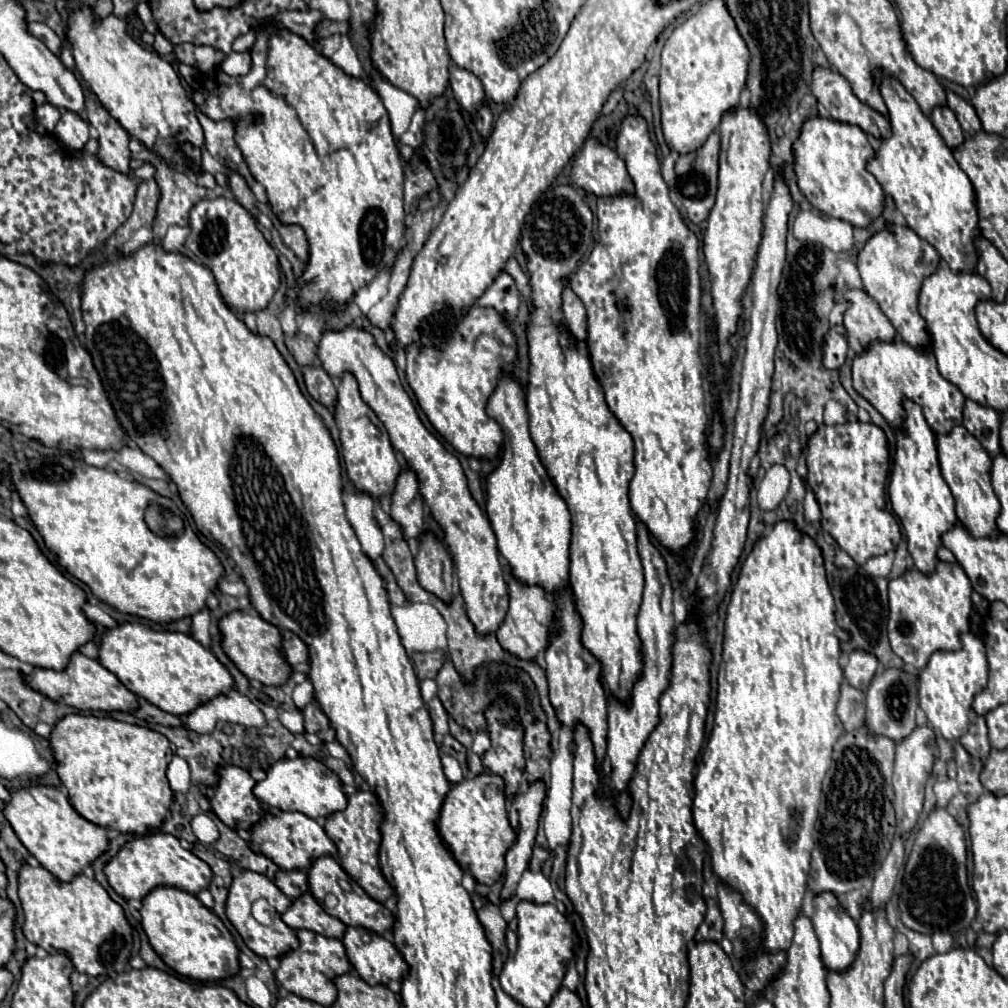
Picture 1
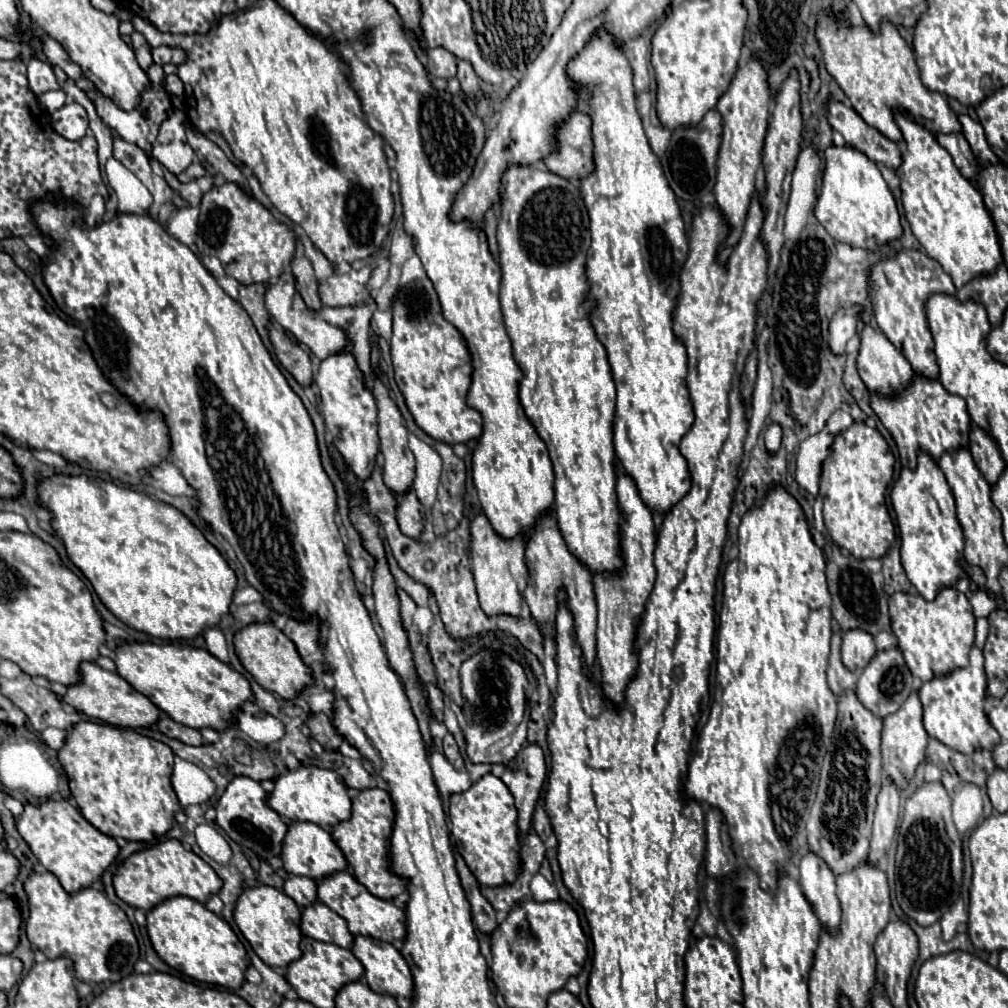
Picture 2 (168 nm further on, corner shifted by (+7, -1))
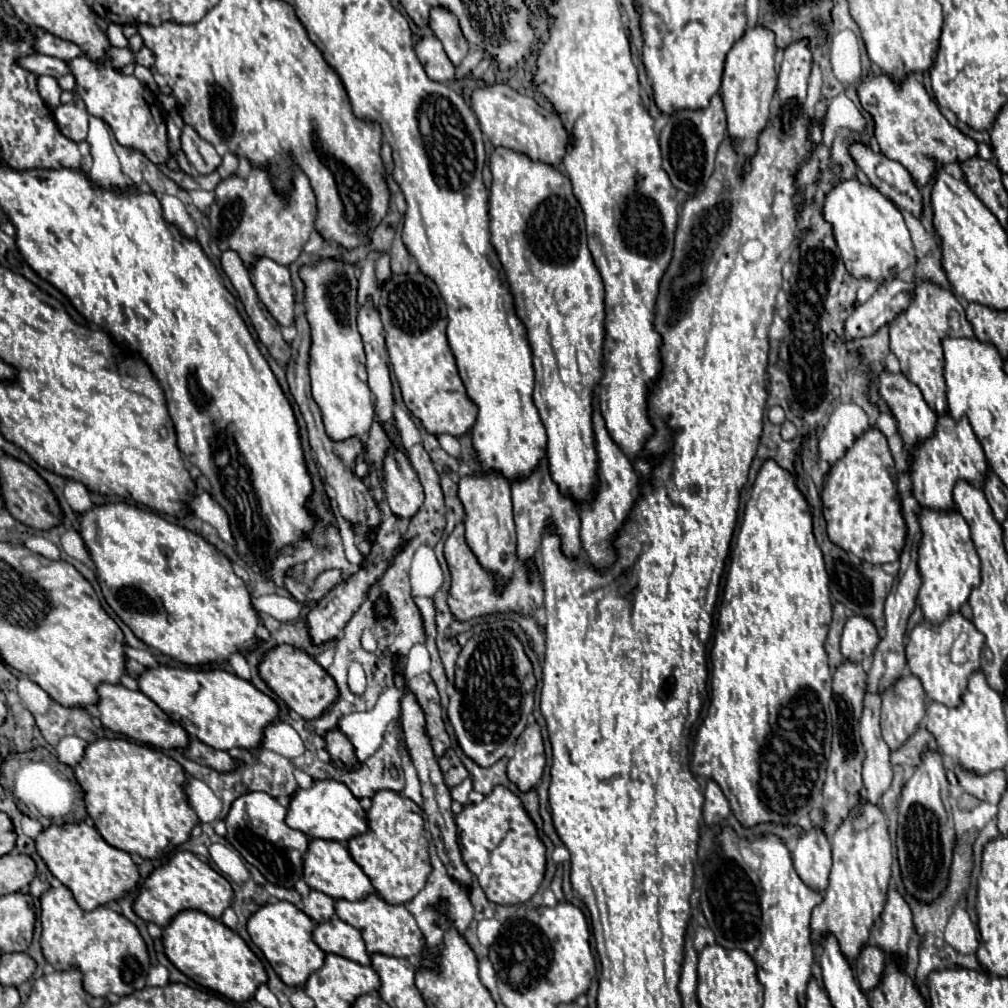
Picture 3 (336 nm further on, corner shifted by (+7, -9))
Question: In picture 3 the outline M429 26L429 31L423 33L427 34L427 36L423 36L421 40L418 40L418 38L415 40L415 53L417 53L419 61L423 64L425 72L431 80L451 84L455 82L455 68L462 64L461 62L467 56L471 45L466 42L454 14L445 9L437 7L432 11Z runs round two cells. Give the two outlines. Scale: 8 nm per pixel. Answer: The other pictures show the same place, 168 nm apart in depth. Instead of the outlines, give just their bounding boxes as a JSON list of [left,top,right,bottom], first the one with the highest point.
[[429,7,471,68],[414,31,456,84]]

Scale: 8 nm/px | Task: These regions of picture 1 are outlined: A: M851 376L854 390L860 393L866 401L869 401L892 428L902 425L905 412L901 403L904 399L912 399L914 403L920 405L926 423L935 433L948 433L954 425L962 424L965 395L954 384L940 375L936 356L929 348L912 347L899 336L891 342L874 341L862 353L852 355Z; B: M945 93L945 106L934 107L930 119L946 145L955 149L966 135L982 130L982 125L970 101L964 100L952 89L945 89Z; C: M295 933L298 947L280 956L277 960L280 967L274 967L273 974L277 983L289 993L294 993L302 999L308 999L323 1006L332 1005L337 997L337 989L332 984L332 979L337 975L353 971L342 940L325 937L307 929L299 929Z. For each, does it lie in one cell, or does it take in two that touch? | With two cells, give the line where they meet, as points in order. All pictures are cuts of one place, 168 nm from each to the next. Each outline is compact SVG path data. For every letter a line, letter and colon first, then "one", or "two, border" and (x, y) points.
A: one
B: two, border (945, 106), (952, 111), (966, 134)
C: one

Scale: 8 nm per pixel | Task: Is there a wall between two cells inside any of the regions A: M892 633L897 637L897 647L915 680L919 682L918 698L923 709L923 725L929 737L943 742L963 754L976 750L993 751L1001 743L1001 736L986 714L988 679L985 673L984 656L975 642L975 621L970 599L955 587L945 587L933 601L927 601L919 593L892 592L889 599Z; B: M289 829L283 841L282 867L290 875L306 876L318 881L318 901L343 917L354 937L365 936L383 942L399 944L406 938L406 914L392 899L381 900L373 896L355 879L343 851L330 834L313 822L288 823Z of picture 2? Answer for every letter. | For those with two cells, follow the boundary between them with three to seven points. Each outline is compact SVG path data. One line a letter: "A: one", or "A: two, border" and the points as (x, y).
A: two, border (974, 645), (969, 650), (969, 662), (966, 666), (956, 667), (948, 673), (919, 683)
B: two, border (348, 870), (337, 871), (318, 881)

